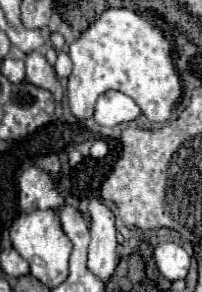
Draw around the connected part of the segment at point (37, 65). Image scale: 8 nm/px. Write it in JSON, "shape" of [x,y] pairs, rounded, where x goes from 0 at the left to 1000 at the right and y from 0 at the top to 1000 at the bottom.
{"shape":[[[163,175],[124,195],[124,236],[134,236],[134,257],[124,257],[124,277],[173,291],[173,298],[203,298],[203,305],[233,305],[262,318],[262,332],[282,346],[302,346],[312,332],[312,298],[302,298],[302,277],[282,271],[262,229],[233,216],[233,202]]]}

